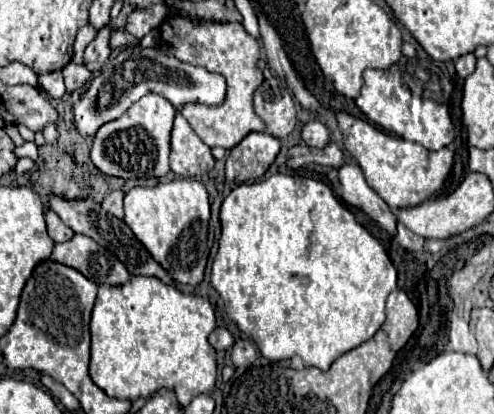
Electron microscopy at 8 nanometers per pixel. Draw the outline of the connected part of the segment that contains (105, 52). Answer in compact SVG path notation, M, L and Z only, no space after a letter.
M102 27L96 35L96 39L86 47L84 51L84 65L96 73L102 69L102 65L106 63L106 59L110 57L110 27Z

